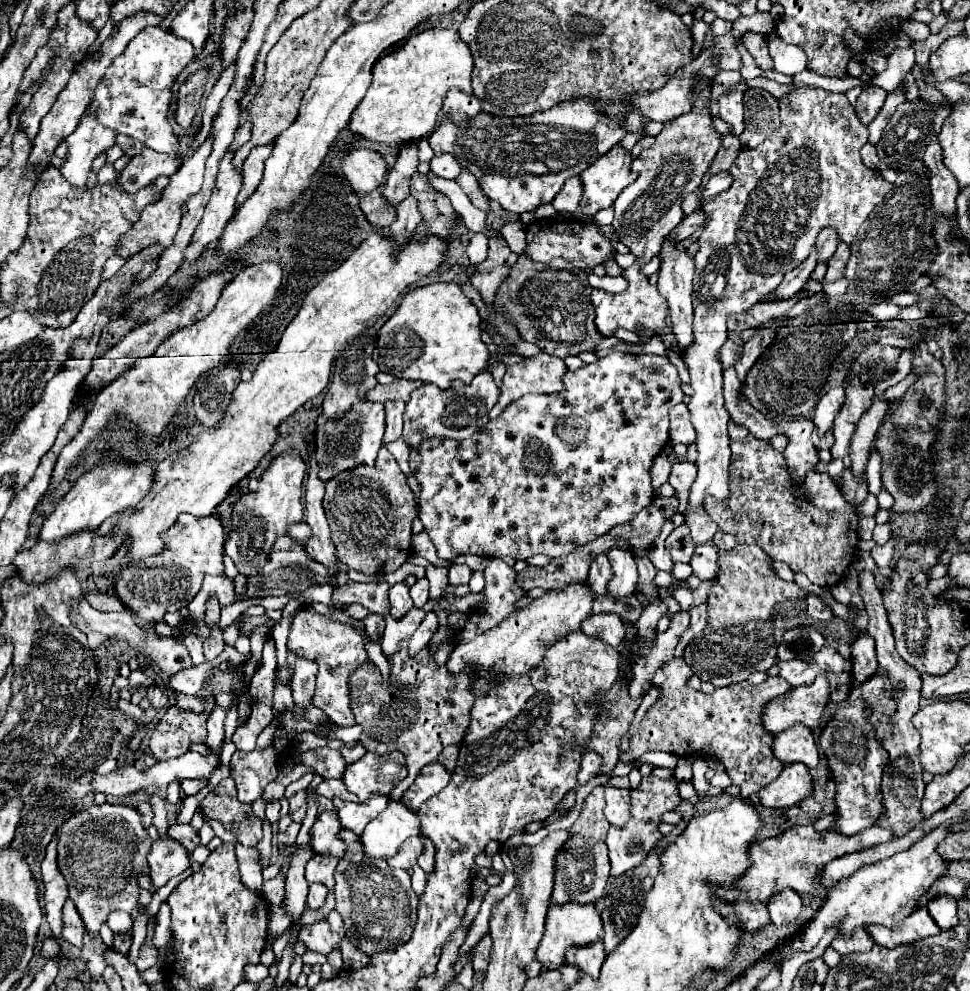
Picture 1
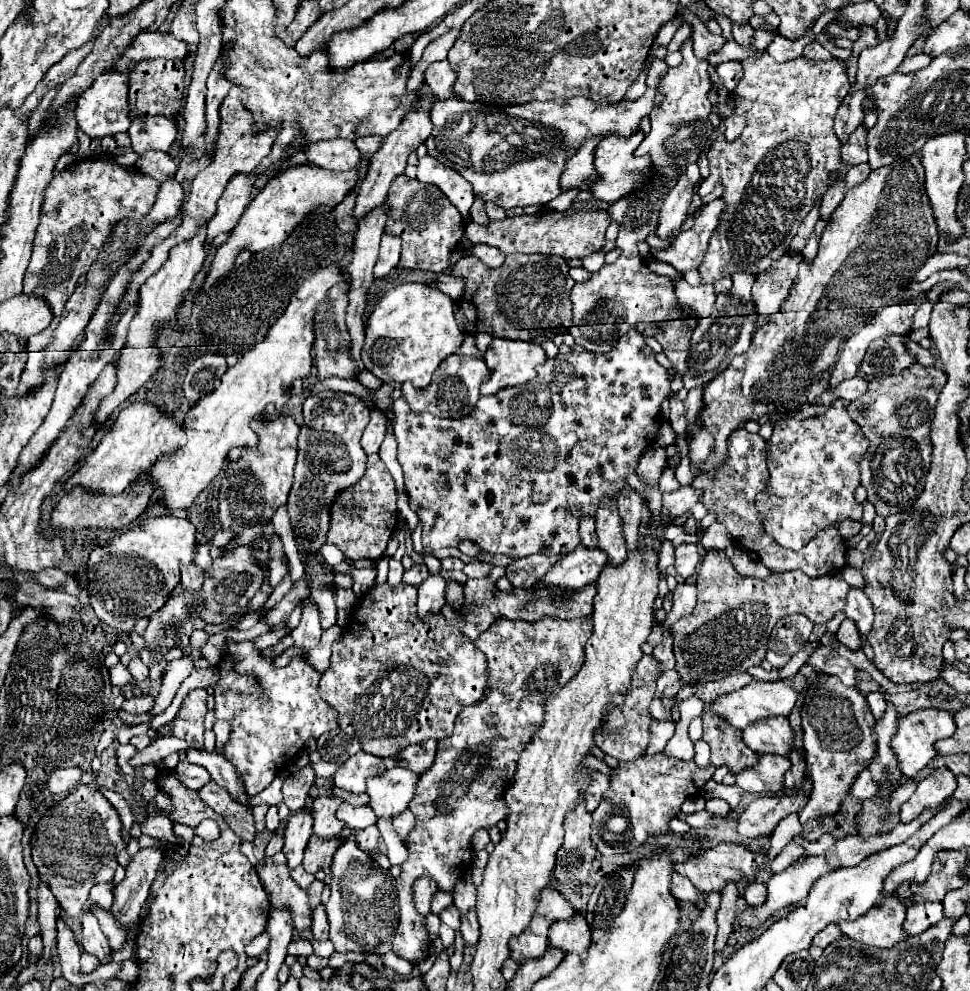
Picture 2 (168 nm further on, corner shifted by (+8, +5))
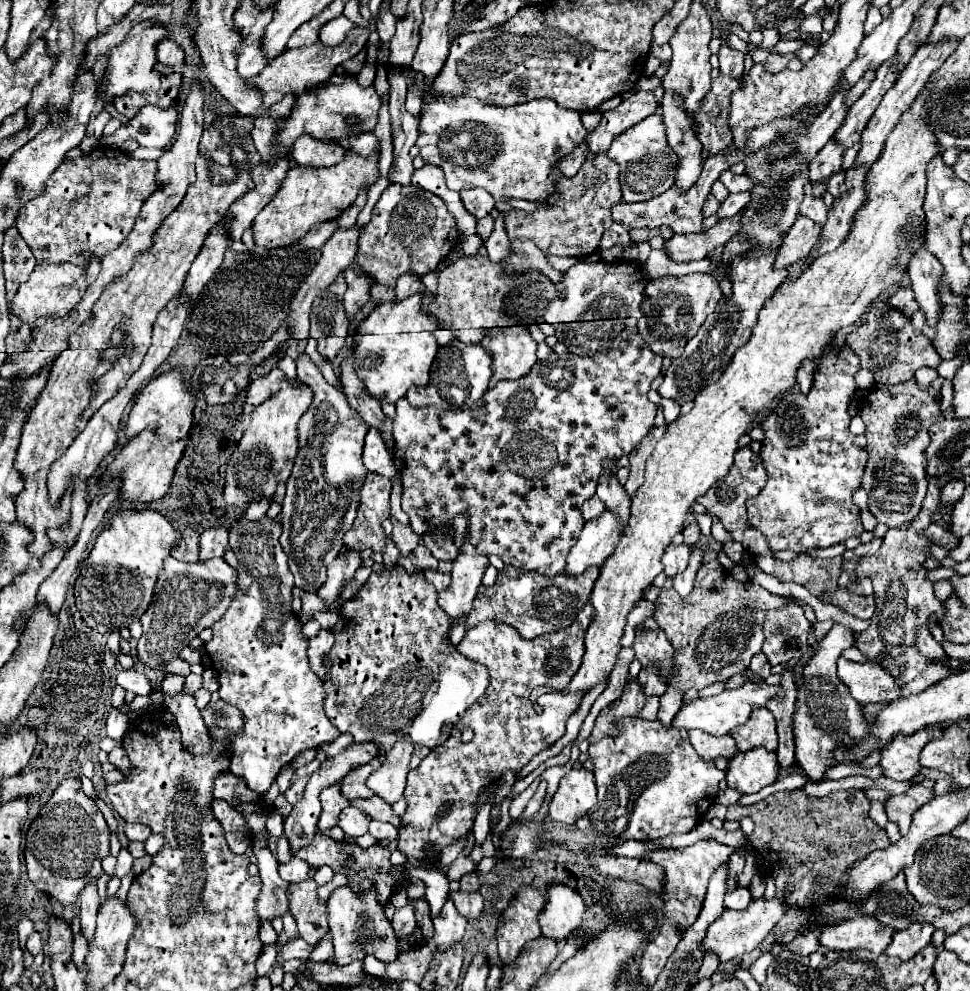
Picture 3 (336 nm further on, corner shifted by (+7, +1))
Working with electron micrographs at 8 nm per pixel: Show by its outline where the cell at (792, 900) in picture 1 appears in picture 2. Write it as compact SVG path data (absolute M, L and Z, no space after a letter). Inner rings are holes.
M751 881L747 887L745 887L745 899L749 905L753 907L759 907L765 903L765 895L767 895L767 887L759 881Z

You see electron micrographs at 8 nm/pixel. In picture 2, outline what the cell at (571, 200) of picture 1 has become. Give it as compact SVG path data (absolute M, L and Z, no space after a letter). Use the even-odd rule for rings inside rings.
M591 139L587 141L575 157L571 157L567 161L567 167L561 175L561 191L567 193L571 189L581 189L585 185L585 181L595 173L593 167L593 153L595 153L595 145L599 143L599 139Z

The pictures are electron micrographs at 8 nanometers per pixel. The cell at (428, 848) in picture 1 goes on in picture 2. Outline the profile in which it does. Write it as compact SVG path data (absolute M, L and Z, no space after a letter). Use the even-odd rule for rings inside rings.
M409 809L403 811L401 817L397 815L397 817L393 819L393 827L395 827L395 831L399 833L399 837L401 837L403 841L407 841L407 839L409 839L409 833L415 829L415 815L413 815Z

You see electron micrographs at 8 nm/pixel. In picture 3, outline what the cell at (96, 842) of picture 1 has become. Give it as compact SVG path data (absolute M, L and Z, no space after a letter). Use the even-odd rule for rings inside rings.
M78 779L60 781L60 785L54 789L52 797L40 809L38 817L32 821L26 833L24 861L30 881L46 895L56 897L62 905L74 905L78 901L80 891L90 881L96 881L96 877L102 873L100 861L108 853L110 853L108 825L102 813L98 811L96 803L82 793ZM66 819L72 819L72 825L66 825L70 823ZM66 827L74 831L66 831ZM66 833L76 833L72 835L76 837L76 841L64 841L62 835Z

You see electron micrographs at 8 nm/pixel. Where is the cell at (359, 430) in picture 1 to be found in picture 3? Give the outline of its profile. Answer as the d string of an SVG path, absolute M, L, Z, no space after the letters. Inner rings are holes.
M306 353L296 357L296 369L298 369L298 379L312 387L314 399L312 399L310 409L302 415L298 423L300 447L298 447L298 455L296 455L290 481L286 481L288 491L286 491L284 505L282 505L282 529L284 531L280 535L280 543L288 555L288 567L294 575L294 585L308 593L316 593L326 581L328 565L344 547L342 535L346 533L346 529L350 529L350 525L356 519L356 511L360 505L360 487L368 475L366 467L362 465L362 447L364 447L364 437L368 433L368 427L360 419L360 415L354 409L350 409L346 395L338 391L336 387L332 387L322 377L320 369L314 365L314 361Z

